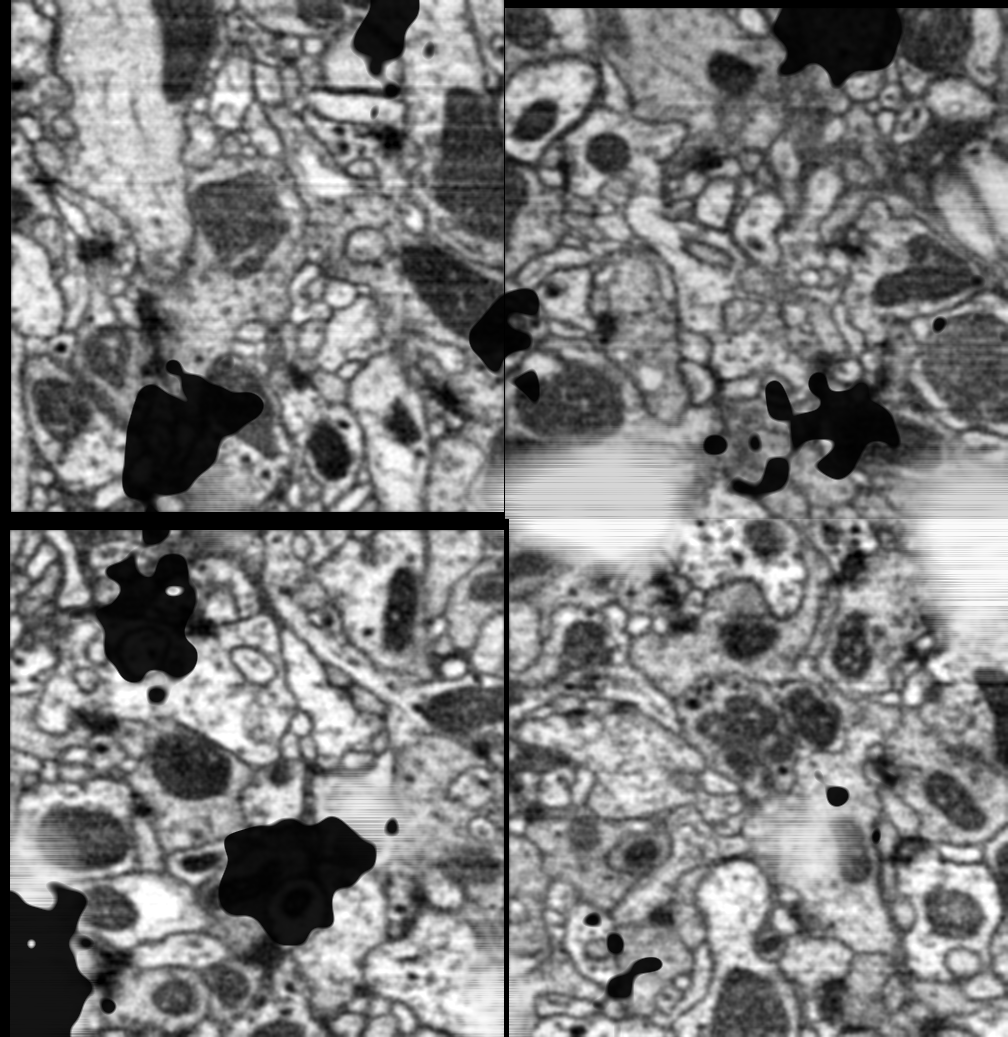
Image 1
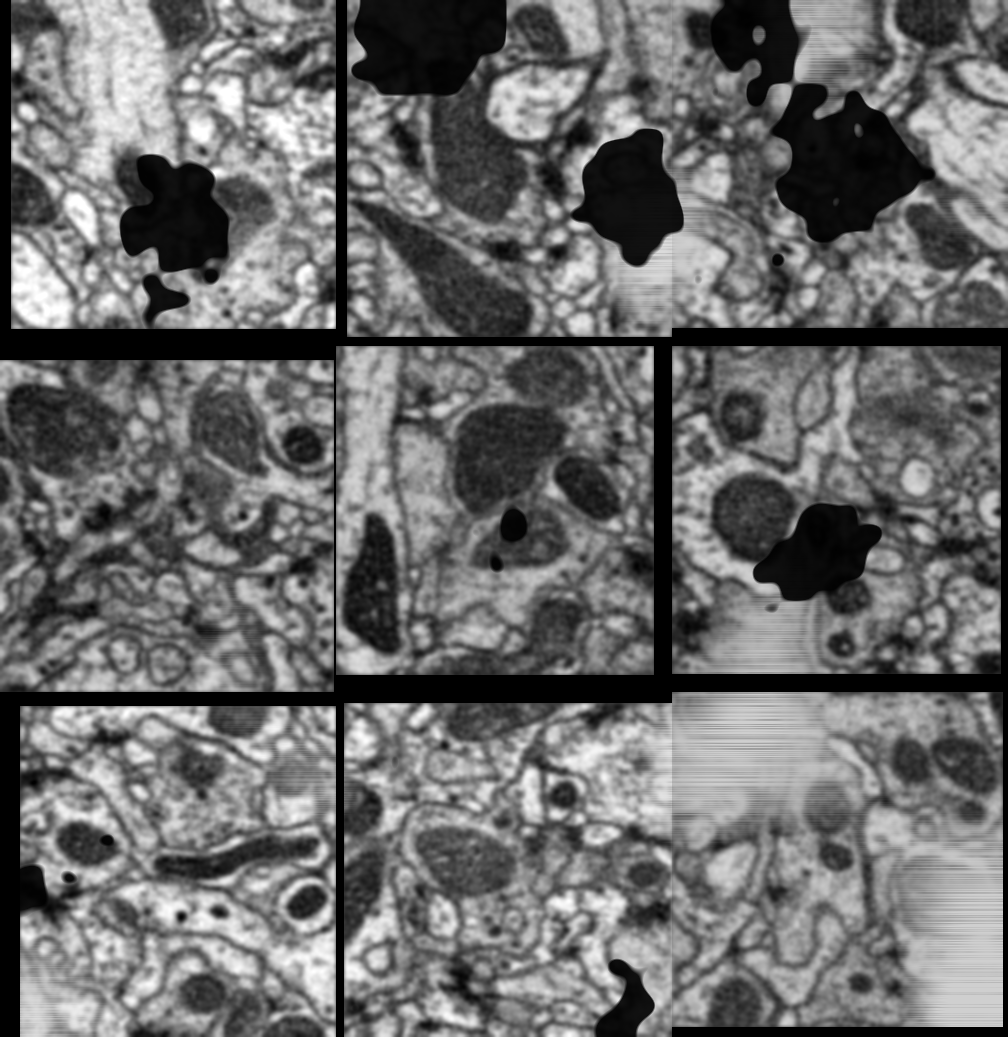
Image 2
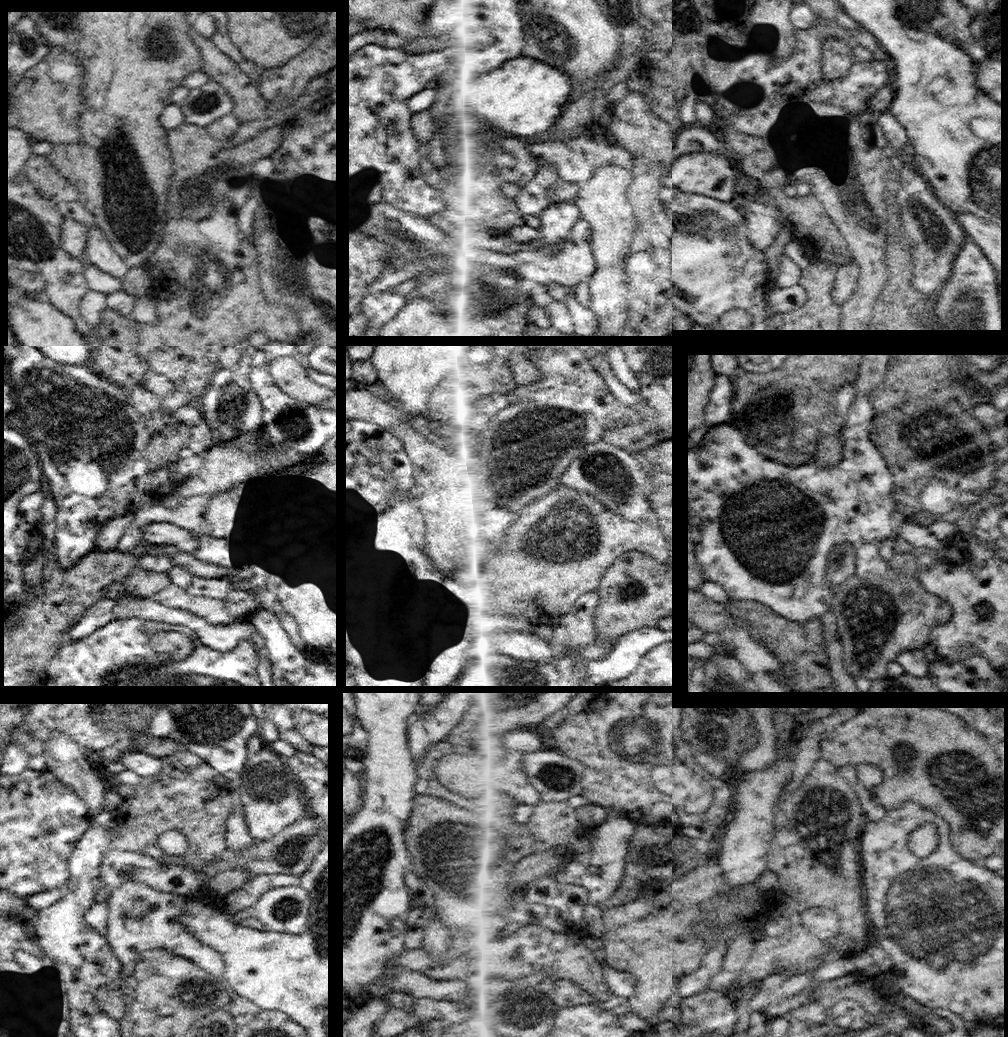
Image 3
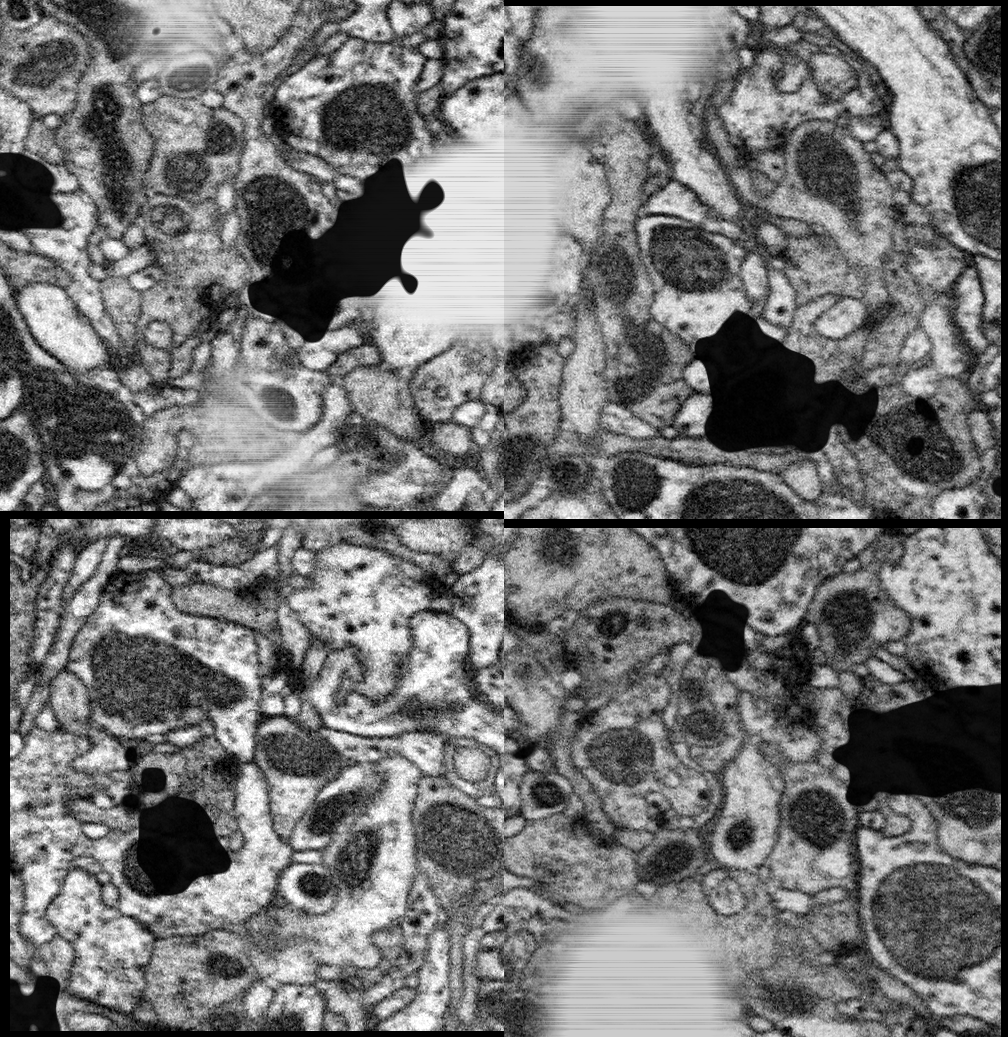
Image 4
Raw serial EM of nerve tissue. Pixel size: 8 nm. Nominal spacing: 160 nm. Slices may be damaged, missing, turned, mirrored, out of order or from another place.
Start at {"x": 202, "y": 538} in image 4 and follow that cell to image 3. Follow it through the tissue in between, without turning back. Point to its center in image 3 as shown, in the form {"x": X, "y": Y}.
{"x": 212, "y": 550}

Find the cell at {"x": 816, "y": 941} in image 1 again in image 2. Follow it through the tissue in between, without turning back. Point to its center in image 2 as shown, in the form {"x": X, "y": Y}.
{"x": 794, "y": 986}

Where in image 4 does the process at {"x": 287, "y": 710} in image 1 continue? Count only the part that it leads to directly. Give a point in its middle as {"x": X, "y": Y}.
{"x": 144, "y": 662}

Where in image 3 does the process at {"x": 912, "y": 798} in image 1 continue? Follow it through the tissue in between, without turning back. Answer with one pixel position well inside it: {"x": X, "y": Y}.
{"x": 929, "y": 756}

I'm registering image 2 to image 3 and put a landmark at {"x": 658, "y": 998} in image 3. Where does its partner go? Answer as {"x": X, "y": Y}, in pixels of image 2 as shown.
{"x": 659, "y": 1016}

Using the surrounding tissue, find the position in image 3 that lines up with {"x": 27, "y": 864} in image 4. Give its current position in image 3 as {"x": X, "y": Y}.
{"x": 10, "y": 890}

